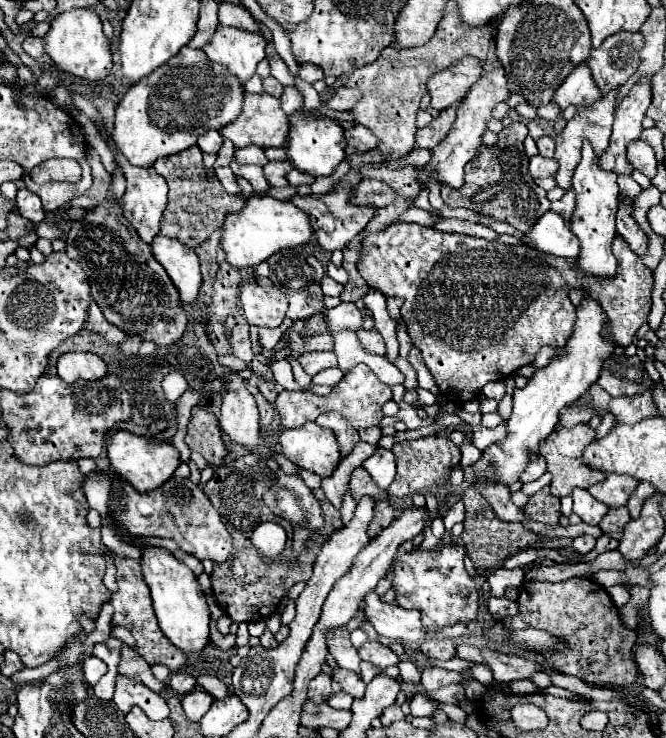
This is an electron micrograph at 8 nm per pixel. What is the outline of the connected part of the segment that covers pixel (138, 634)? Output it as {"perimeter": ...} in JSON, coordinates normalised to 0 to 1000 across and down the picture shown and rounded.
{"perimeter":[[[165,747],[156,752],[156,755],[168,755],[171,763],[174,763],[174,787],[180,793],[177,804],[168,806],[168,820],[171,820],[171,841],[180,844],[183,850],[189,850],[201,866],[204,866],[204,882],[207,888],[213,888],[219,893],[222,901],[234,901],[234,898],[243,898],[249,904],[255,904],[258,909],[267,909],[279,901],[279,885],[270,882],[267,877],[261,877],[249,863],[246,858],[240,855],[237,844],[234,844],[234,833],[231,833],[231,825],[228,825],[228,812],[225,812],[225,801],[222,801],[222,793],[216,790],[216,782],[213,782],[213,774],[210,774],[210,763],[201,760],[201,757],[189,757],[183,760],[180,755],[168,752]]]}

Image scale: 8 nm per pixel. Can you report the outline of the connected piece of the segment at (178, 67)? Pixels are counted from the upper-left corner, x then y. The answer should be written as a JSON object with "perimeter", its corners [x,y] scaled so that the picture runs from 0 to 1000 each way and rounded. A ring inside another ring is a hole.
{"perimeter":[[[273,64],[264,77],[192,121],[174,145],[168,188],[195,224],[225,226],[237,213],[294,196],[297,183],[306,178],[348,167],[363,153],[366,126],[357,104],[318,85],[303,66]]]}

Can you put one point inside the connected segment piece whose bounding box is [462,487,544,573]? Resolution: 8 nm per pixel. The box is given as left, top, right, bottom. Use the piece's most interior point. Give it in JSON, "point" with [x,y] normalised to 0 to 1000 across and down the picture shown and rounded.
{"point":[734,732]}

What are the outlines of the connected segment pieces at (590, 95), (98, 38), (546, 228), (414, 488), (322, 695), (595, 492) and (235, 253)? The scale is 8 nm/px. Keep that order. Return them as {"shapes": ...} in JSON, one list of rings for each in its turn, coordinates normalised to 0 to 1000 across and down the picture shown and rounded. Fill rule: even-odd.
{"shapes":[[[[880,85],[862,93],[856,104],[835,121],[829,137],[847,150],[853,142],[889,142],[898,137],[904,126],[898,126],[898,118],[892,115],[892,107],[886,104],[886,93],[880,93]]],[[[105,12],[78,28],[78,39],[66,47],[66,66],[90,96],[108,99],[120,107],[150,110],[168,93],[165,58],[153,45],[153,31],[138,12]]],[[[823,286],[802,305],[802,310],[790,316],[790,324],[796,324],[811,340],[829,343],[835,348],[850,348],[850,351],[871,348],[871,327],[862,321],[856,305],[832,286]]],[[[631,592],[622,598],[592,600],[589,611],[595,617],[595,649],[583,660],[583,671],[595,676],[652,665],[658,657],[667,657],[673,652],[673,638],[691,627],[691,608],[667,592]]],[[[480,912],[477,917],[471,917],[462,925],[462,947],[471,953],[483,953],[498,942],[498,931],[495,931],[495,917]]],[[[913,644],[904,654],[889,657],[883,665],[889,668],[889,673],[895,673],[898,679],[910,682],[913,687],[925,690],[940,684],[943,673],[952,668],[952,663],[958,660],[958,649],[946,646],[946,644]]],[[[375,267],[360,289],[342,291],[333,308],[333,337],[345,359],[357,364],[384,362],[387,356],[399,354],[420,337],[453,335],[468,324],[465,310],[465,291],[450,286],[432,272],[417,272],[408,267]]]]}

